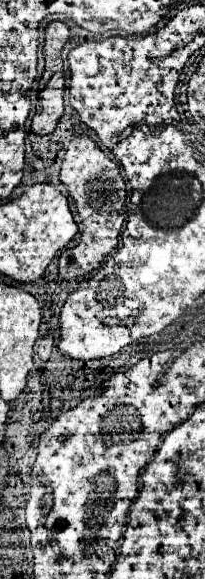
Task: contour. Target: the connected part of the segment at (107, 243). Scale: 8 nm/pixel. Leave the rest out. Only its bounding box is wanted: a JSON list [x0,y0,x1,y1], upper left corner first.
[59,135,127,279]

